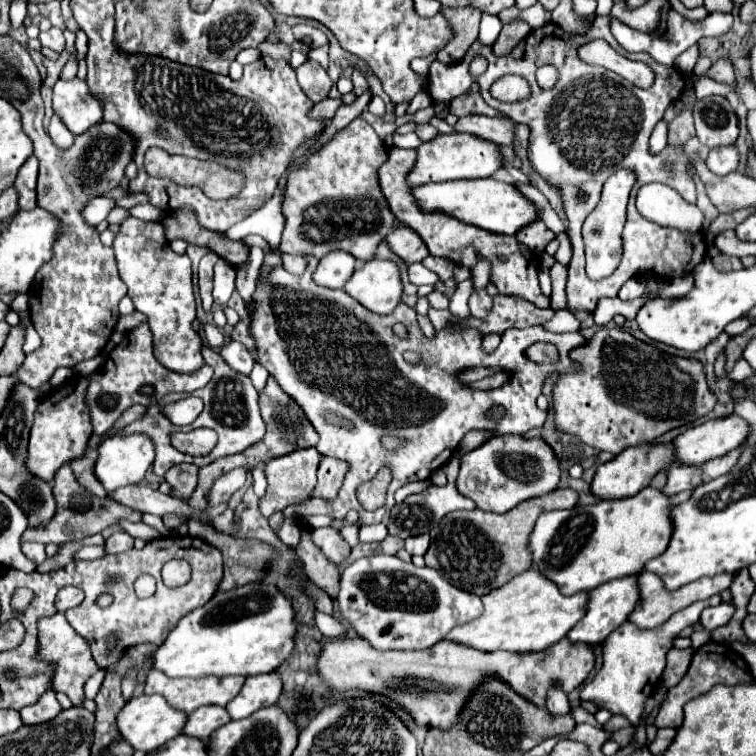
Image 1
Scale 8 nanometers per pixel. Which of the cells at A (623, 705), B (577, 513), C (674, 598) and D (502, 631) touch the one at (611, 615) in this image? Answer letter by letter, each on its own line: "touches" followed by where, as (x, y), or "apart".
A: touches (613, 631)
B: touches (609, 581)
C: touches (637, 599)
D: touches (581, 617)

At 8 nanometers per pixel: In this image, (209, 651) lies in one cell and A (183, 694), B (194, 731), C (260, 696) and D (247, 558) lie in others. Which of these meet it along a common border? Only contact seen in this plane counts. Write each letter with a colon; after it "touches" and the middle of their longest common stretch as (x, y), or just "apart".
A: touches (195, 677)
B: apart
C: touches (259, 673)
D: touches (238, 587)

